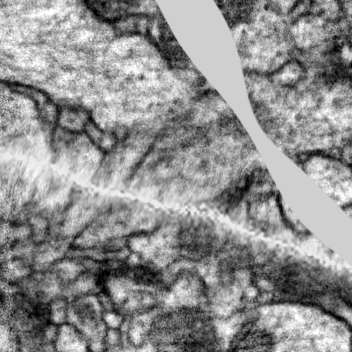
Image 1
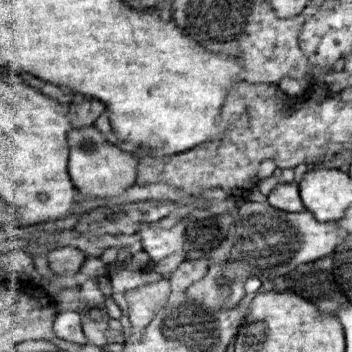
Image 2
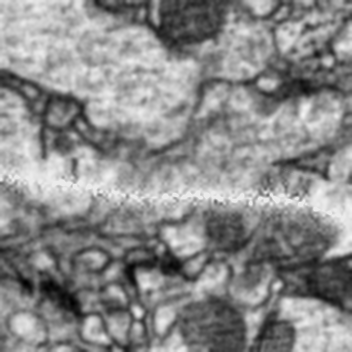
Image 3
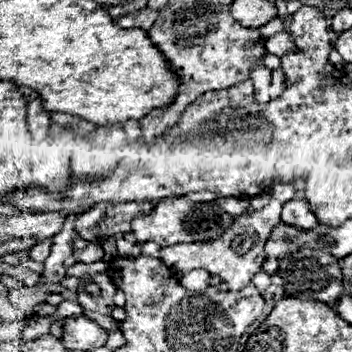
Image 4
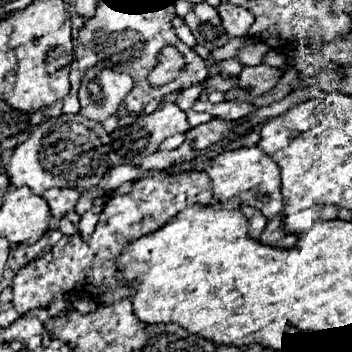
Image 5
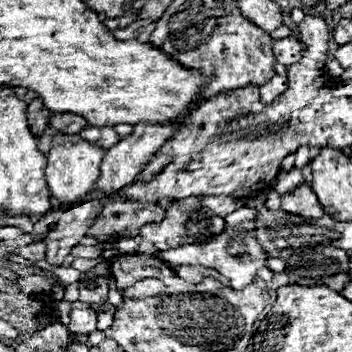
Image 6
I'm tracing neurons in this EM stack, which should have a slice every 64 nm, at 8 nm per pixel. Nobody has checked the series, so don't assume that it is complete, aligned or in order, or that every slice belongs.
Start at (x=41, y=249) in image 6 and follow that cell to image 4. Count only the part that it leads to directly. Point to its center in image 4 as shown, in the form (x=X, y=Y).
(x=41, y=252)

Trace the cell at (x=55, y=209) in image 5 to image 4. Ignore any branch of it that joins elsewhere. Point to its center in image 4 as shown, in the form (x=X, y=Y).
(x=298, y=213)

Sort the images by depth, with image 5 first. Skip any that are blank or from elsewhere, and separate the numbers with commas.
5, 2, 3, 1, 6, 4

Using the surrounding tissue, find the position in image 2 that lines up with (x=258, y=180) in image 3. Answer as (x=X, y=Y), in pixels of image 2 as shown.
(x=251, y=176)

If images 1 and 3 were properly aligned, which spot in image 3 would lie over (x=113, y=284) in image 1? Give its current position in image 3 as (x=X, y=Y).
(x=140, y=274)

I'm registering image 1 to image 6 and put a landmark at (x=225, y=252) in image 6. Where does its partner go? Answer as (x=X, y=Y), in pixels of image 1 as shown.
(x=217, y=265)

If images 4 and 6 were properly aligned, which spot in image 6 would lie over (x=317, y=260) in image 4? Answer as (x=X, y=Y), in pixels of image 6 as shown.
(x=324, y=251)

